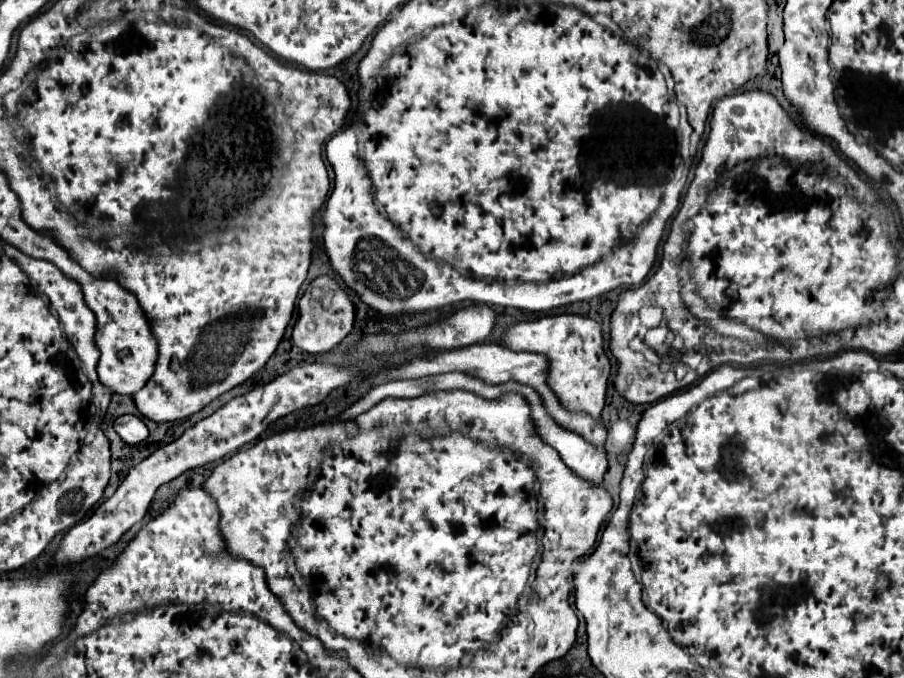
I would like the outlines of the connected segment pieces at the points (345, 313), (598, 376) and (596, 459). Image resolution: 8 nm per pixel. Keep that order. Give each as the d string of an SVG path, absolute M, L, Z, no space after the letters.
M328 275L316 277L306 293L298 301L298 319L294 325L294 343L308 353L326 353L336 347L352 329L354 323L354 303L346 289Z
M554 315L538 321L518 321L502 335L502 345L510 351L542 353L548 359L548 387L556 393L560 405L574 413L586 413L592 419L600 417L604 407L610 361L604 353L602 329L596 321L582 315Z
M564 431L564 443L548 445L558 451L560 459L566 463L568 469L572 469L572 473L592 485L602 483L602 475L608 467L604 447L588 447L588 443L584 443L580 435L572 435L572 431Z

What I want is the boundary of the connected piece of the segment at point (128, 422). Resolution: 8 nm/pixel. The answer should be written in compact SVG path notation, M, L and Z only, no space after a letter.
M122 415L114 421L114 431L130 445L142 443L148 437L148 427L136 415Z

